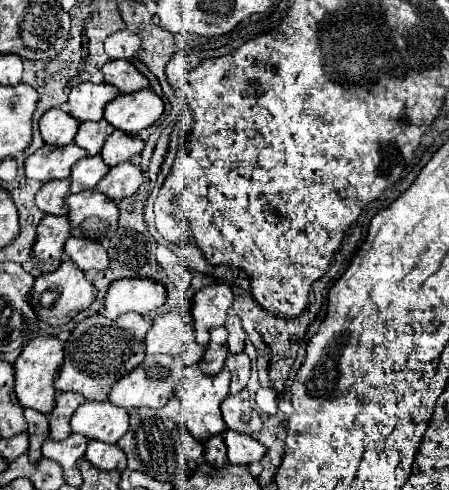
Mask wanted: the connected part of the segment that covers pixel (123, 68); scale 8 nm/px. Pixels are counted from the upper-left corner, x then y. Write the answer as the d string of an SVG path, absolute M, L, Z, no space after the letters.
M110 60L102 66L102 72L104 82L116 86L120 94L130 94L148 88L148 80L128 60Z

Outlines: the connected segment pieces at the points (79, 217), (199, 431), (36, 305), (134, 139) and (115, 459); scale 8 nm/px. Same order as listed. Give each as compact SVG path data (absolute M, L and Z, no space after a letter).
M96 190L66 196L70 208L70 228L76 238L102 240L114 236L118 228L118 204Z
M196 364L184 368L184 378L180 380L175 395L180 398L180 412L182 412L182 428L186 428L196 440L208 440L214 434L226 432L226 424L220 414L220 404L228 396L228 386L230 386L230 372L220 370L216 376L204 374Z
M66 260L60 264L58 270L42 274L34 280L34 288L30 292L30 306L34 308L40 320L58 326L58 324L68 324L78 312L86 310L94 302L94 296L96 292L92 282L84 278L84 272L72 260Z
M114 130L114 134L106 140L100 156L106 166L116 166L120 162L130 160L134 154L140 154L142 150L144 150L144 142L136 134Z
M88 440L86 460L100 470L118 470L126 468L126 456L118 444L106 444L102 440Z

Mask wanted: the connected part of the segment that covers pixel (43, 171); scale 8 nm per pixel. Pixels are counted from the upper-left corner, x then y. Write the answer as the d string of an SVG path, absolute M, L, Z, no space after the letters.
M44 144L34 154L30 154L24 162L26 176L38 182L48 182L54 178L68 178L70 168L86 158L88 152L76 144L68 146L48 146Z

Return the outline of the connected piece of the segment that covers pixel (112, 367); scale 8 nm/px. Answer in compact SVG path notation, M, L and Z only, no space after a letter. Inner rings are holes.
M136 312L122 314L118 320L94 314L78 322L64 346L64 366L54 382L56 390L80 392L86 400L106 400L114 382L134 370L144 360L144 338L150 326L152 324Z

